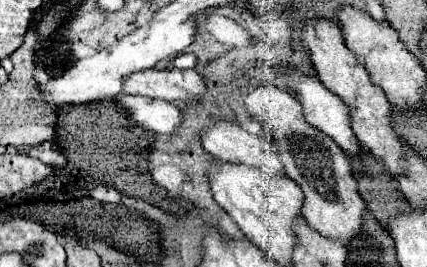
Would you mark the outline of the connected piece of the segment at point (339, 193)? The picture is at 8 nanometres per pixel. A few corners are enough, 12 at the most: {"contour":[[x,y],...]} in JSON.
{"contour":[[272,84],[244,96],[302,188],[302,216],[348,244],[364,200],[344,150]]}

